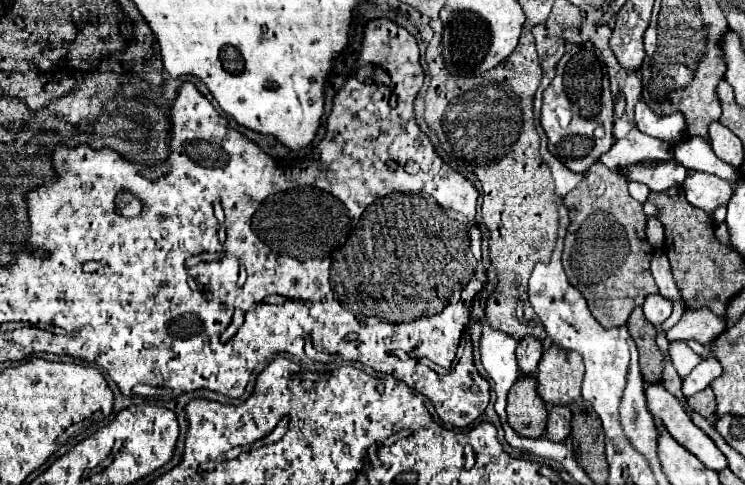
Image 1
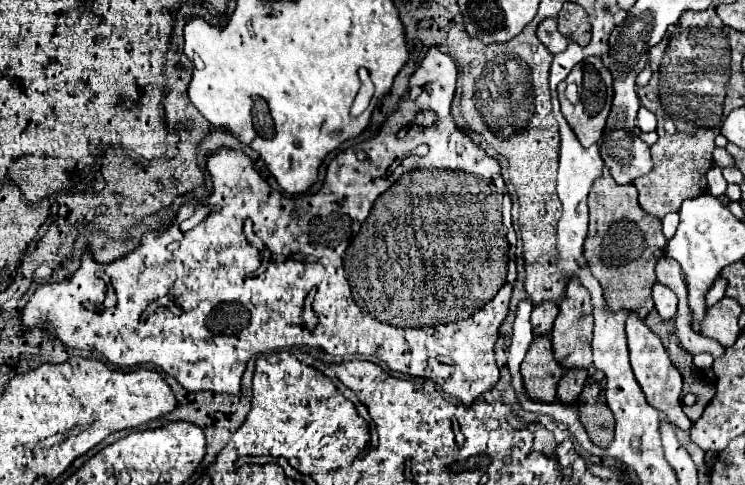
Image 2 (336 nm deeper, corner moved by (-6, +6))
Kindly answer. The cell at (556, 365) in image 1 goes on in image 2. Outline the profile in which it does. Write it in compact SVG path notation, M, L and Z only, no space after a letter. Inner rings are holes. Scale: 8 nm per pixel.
M570 278L568 286L566 286L564 300L560 302L560 314L558 314L554 328L552 328L554 356L564 368L586 368L586 370L590 370L590 366L592 366L592 348L590 348L592 314L588 312L588 308L592 308L590 292L578 282L578 278Z

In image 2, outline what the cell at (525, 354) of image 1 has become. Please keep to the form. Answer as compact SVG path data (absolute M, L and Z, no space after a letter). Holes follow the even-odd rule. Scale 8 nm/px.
M540 302L532 310L532 328L536 336L548 334L558 316L558 306L554 302Z

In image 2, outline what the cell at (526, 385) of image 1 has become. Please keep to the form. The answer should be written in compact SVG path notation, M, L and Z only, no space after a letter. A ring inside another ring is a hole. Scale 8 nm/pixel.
M548 334L534 338L520 368L522 368L524 388L530 396L546 402L552 402L556 398L556 388L564 370L554 360L552 342Z

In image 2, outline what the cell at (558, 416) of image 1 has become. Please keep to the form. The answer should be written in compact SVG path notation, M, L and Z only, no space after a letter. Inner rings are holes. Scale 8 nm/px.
M584 368L566 370L566 374L562 376L562 380L558 384L558 398L566 404L574 404L586 384L586 378L588 378L588 372Z

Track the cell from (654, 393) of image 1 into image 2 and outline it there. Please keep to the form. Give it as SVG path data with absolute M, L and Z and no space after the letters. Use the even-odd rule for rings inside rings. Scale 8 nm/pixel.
M630 312L628 320L626 320L626 336L628 336L628 348L630 348L630 364L634 370L634 376L642 388L642 392L646 394L646 400L650 406L654 406L656 410L664 412L670 422L680 428L680 430L690 430L692 422L688 420L688 416L682 412L682 404L680 404L680 392L682 392L682 376L676 370L676 366L670 362L662 340L644 324L644 320L638 318L636 312Z

